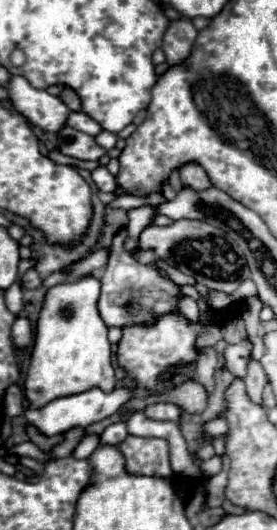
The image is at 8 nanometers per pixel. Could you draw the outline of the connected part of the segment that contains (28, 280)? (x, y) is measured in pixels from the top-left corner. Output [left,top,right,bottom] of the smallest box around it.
[21,269,41,289]

